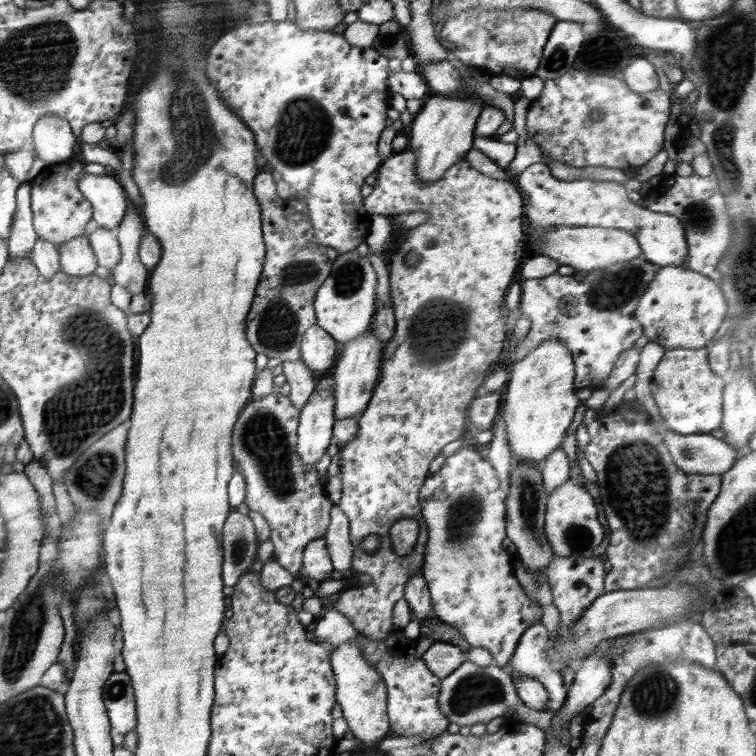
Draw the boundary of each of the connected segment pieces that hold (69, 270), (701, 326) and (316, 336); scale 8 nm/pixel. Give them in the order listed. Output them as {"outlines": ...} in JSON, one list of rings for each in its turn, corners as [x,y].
{"outlines":[[[[78,236],[68,242],[58,244],[61,269],[71,276],[88,276],[98,266],[96,256],[90,246],[89,237]]],[[[664,266],[639,302],[637,315],[648,342],[660,344],[665,350],[700,349],[706,347],[720,328],[726,316],[726,300],[708,275],[686,266]]],[[[312,326],[304,335],[301,354],[301,360],[316,376],[326,373],[336,360],[336,348],[334,348],[332,335],[320,326]]]]}

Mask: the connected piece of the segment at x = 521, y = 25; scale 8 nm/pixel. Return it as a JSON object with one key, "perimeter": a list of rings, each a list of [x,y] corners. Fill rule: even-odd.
{"perimeter":[[[530,7],[466,9],[446,19],[438,41],[464,64],[490,66],[494,72],[523,81],[538,69],[544,45],[557,21],[552,13]]]}

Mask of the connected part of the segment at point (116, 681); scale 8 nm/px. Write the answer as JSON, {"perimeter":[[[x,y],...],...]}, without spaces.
{"perimeter":[[[125,671],[113,672],[103,689],[107,714],[111,721],[111,737],[115,745],[124,744],[128,733],[138,724],[138,710],[135,706],[135,688],[131,675]]]}

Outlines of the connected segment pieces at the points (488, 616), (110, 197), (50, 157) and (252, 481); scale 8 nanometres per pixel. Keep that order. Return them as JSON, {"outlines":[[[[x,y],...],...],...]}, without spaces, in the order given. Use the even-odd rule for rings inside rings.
{"outlines":[[[[471,446],[462,447],[446,457],[442,467],[428,478],[424,494],[419,494],[424,502],[424,520],[430,538],[421,570],[426,579],[432,611],[446,624],[454,625],[472,647],[484,647],[492,654],[493,664],[505,668],[522,638],[522,634],[542,618],[542,608],[532,600],[512,578],[510,554],[502,548],[507,531],[507,491],[500,485],[496,471]]],[[[88,174],[79,181],[79,190],[84,198],[95,207],[96,224],[102,228],[116,230],[122,224],[128,208],[128,200],[124,196],[122,186],[114,180],[114,176]]],[[[48,115],[36,125],[34,146],[38,158],[46,165],[54,165],[74,156],[76,135],[72,134],[66,118]]],[[[270,393],[264,397],[252,398],[251,404],[248,404],[246,408],[243,409],[243,413],[240,414],[240,426],[236,426],[236,462],[239,464],[238,472],[244,476],[246,483],[245,503],[248,505],[249,510],[259,512],[266,519],[271,530],[269,540],[271,540],[274,545],[276,562],[293,575],[302,571],[303,554],[306,552],[307,546],[310,545],[312,541],[315,541],[316,538],[325,538],[328,525],[330,524],[331,508],[335,505],[332,504],[332,500],[328,499],[325,484],[320,482],[320,476],[318,476],[318,472],[316,472],[316,467],[310,467],[310,469],[308,469],[307,466],[304,466],[302,459],[299,457],[298,427],[301,412],[302,410],[296,407],[287,396]]]]}

